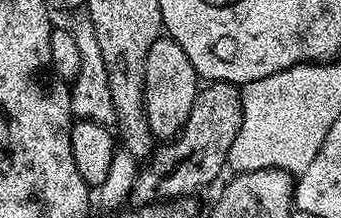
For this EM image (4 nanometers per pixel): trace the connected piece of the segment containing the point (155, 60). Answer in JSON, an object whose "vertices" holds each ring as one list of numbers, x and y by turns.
{"vertices":[[163,35,149,47,149,55,145,59,145,107,151,128,151,136,166,143,179,136,189,119,189,111,193,111,193,103,199,94,201,78,195,72,193,63,189,63,189,55,170,37]]}

